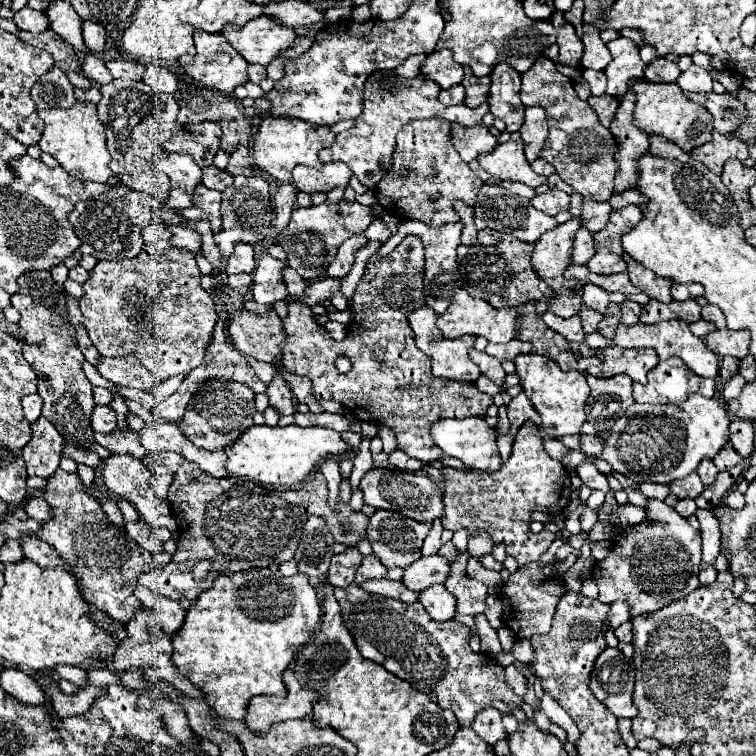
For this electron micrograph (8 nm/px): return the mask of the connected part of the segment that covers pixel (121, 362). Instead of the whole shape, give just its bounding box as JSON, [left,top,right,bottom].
[96,356,154,390]

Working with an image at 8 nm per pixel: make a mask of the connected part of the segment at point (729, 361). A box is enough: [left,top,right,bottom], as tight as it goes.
[720,356,740,380]

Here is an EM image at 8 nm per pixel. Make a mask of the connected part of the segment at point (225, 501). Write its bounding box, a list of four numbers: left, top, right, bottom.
[138,462,368,600]

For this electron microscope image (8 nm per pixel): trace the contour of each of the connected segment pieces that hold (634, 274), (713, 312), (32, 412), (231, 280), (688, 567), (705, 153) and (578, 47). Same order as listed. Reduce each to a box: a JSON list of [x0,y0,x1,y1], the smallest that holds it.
[[624,254,672,302],[702,304,726,328],[22,394,42,424],[228,274,252,296],[592,500,702,618],[692,132,744,175],[552,12,584,68]]

